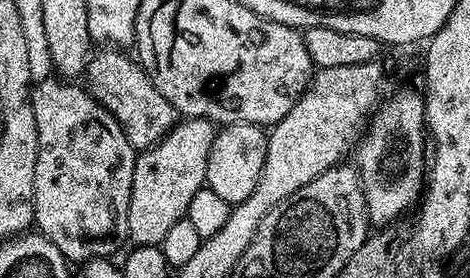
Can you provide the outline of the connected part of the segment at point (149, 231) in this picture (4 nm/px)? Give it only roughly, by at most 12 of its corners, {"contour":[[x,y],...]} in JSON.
{"contour":[[183,119],[136,156],[135,245],[162,246],[207,180],[216,126]]}

